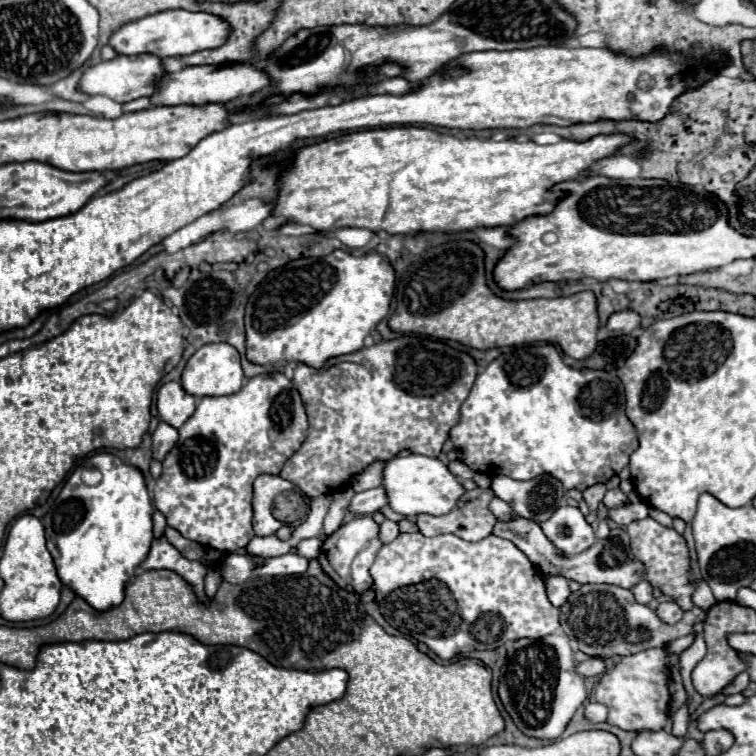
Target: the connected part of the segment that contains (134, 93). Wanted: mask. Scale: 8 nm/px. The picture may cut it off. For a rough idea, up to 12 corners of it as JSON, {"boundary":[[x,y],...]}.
{"boundary":[[116,56],[84,72],[82,92],[130,102],[166,74],[158,56]]}

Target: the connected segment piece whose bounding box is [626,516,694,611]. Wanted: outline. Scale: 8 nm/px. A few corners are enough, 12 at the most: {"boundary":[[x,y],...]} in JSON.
{"boundary":[[646,516],[626,526],[646,580],[684,611],[694,584],[684,538]]}

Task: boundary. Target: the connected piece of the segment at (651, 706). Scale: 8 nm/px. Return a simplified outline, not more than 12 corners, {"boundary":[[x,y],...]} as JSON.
{"boundary":[[662,648],[622,658],[596,686],[608,724],[662,730]]}

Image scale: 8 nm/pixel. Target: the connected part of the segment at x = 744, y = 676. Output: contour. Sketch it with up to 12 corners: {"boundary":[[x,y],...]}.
{"boundary":[[742,672],[736,676],[730,686],[722,694],[744,692],[750,682],[750,674]]}

